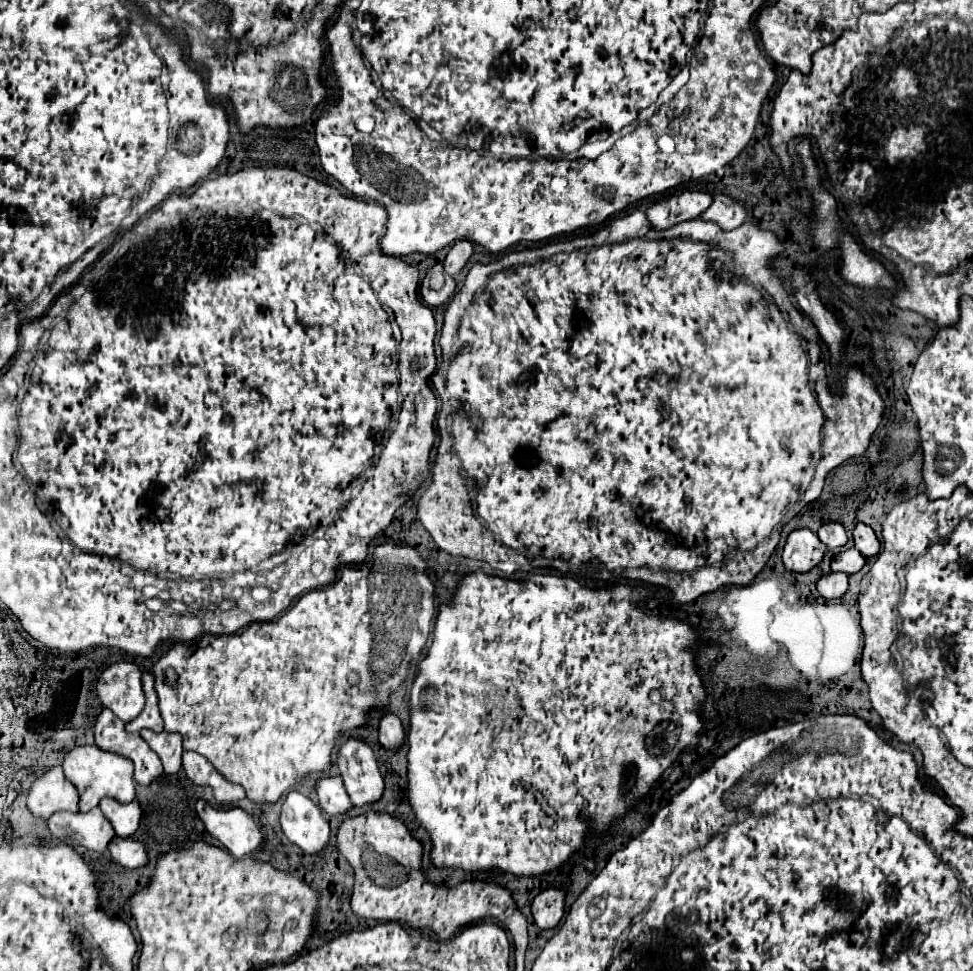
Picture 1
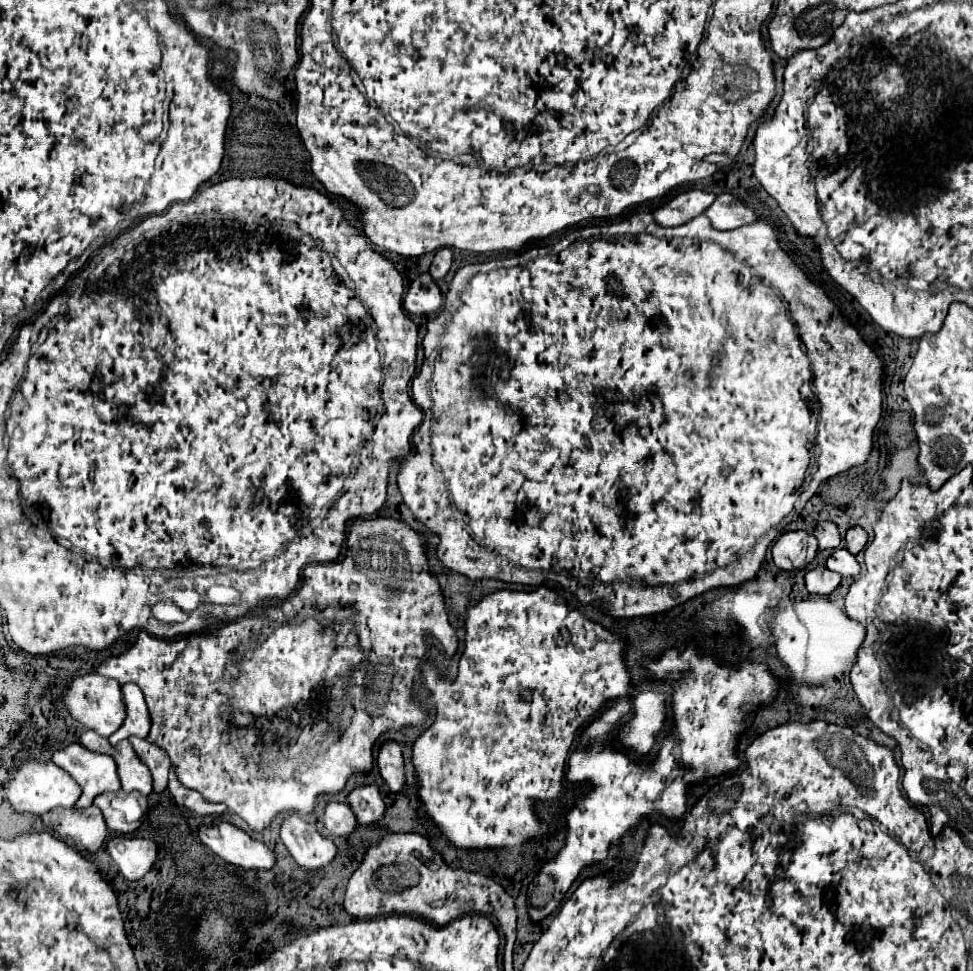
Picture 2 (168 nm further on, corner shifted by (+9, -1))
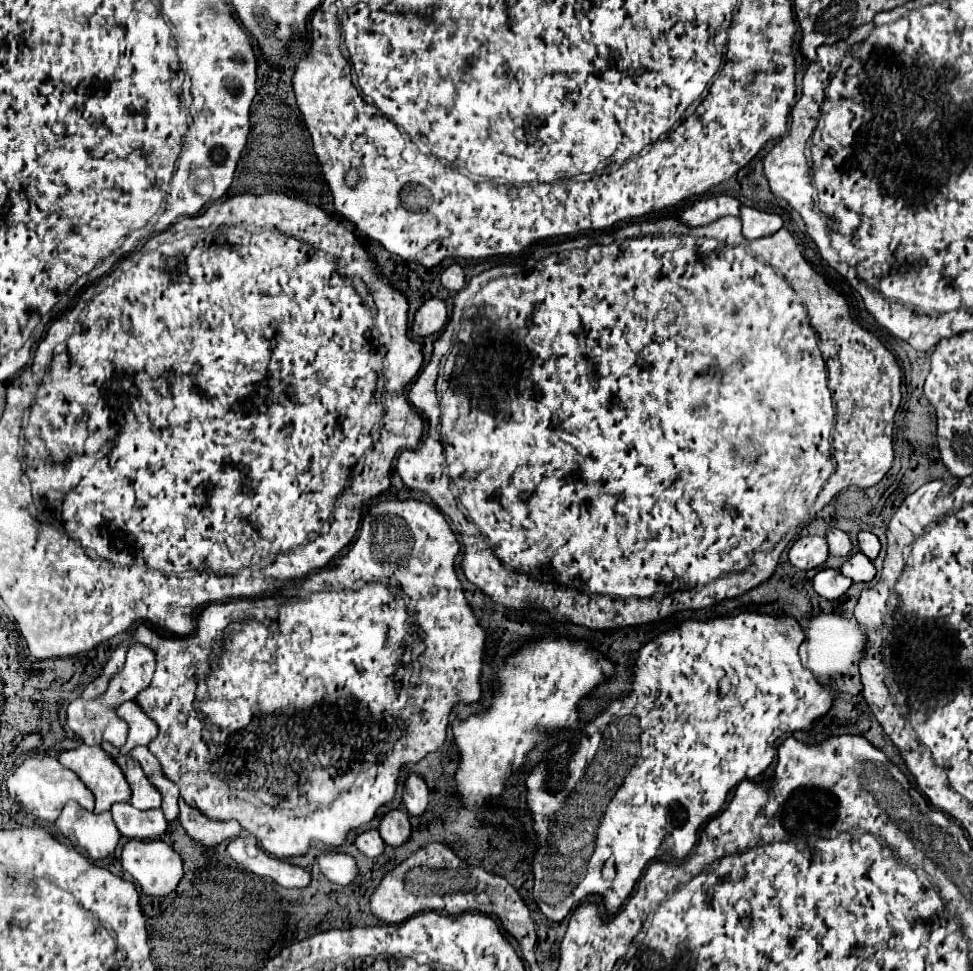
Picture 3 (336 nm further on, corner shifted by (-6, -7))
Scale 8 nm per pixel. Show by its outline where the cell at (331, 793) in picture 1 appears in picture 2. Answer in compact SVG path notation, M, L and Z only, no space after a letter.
M327 798L323 812L323 826L333 836L349 836L355 830L355 814L345 802Z

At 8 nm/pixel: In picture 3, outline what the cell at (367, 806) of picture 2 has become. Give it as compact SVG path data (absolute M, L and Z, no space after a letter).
M392 810L388 812L382 822L380 822L380 836L382 840L392 846L392 848L398 848L398 846L404 846L408 840L410 840L410 832L412 832L412 824L410 824L410 818L408 814L400 812L400 810Z

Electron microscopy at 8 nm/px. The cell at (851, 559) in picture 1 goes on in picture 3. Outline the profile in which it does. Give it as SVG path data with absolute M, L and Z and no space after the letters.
M856 552L842 564L840 572L852 582L870 582L876 574L876 568L862 552Z

